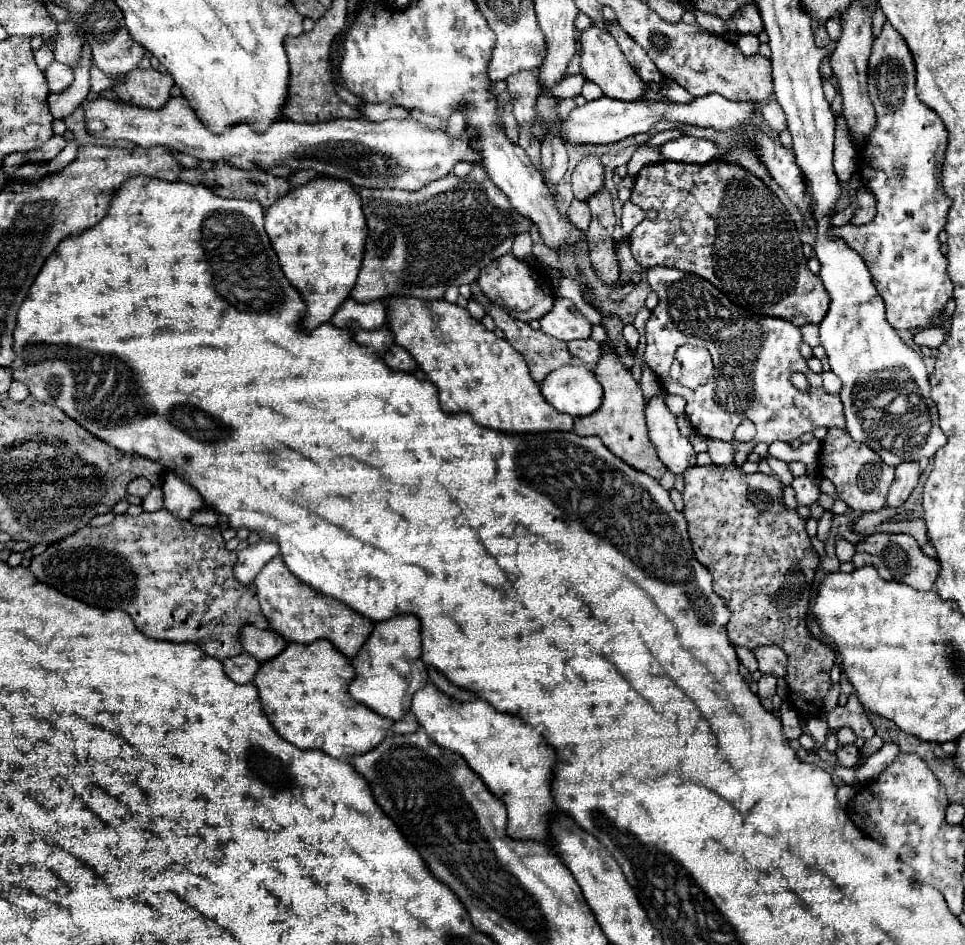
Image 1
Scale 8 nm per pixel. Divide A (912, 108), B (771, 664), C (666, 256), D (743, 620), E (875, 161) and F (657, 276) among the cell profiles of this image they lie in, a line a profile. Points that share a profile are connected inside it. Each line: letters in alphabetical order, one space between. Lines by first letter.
A E
B
C
D
F

